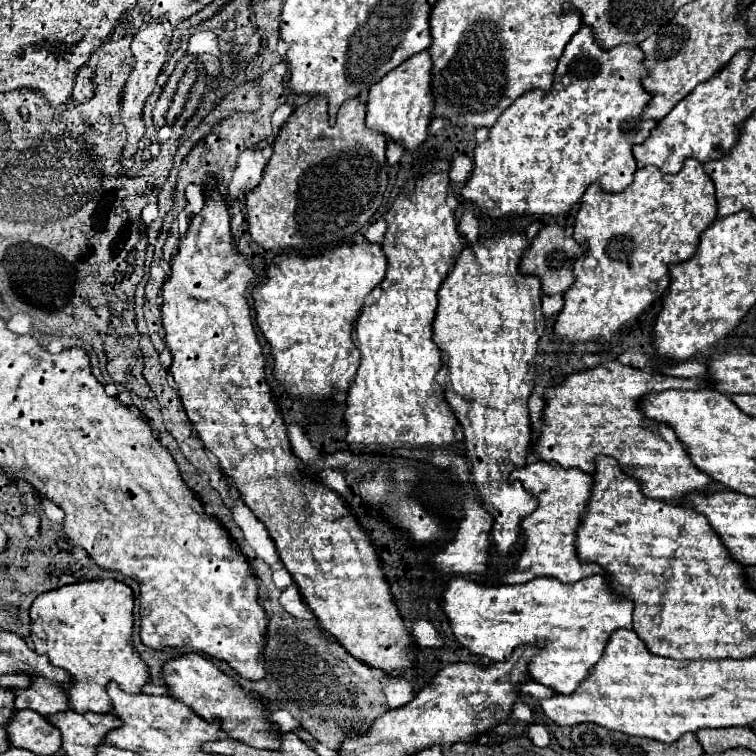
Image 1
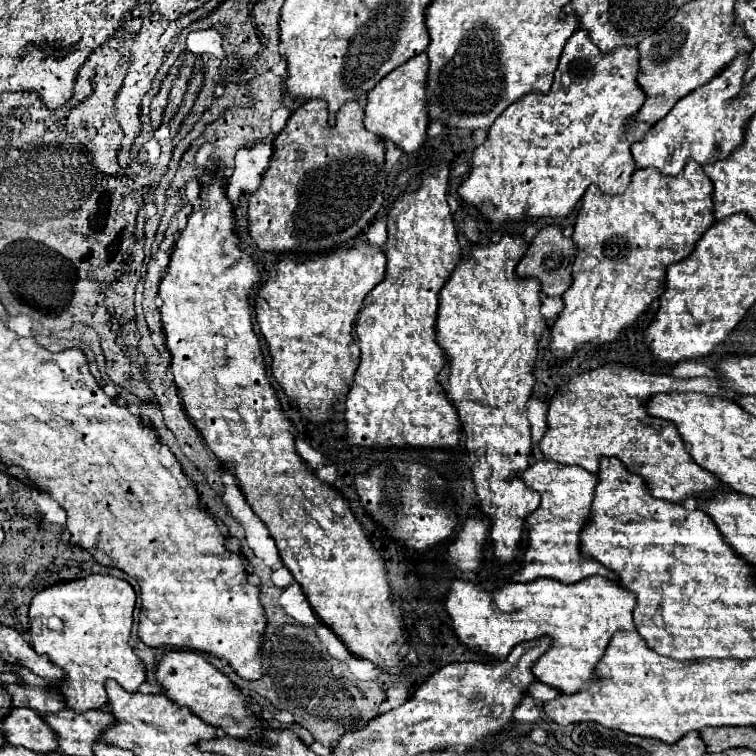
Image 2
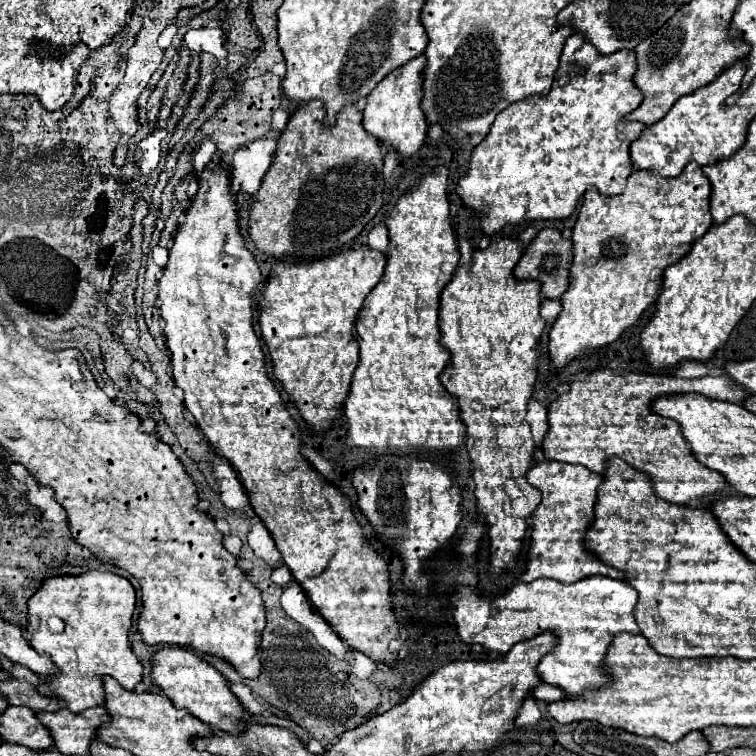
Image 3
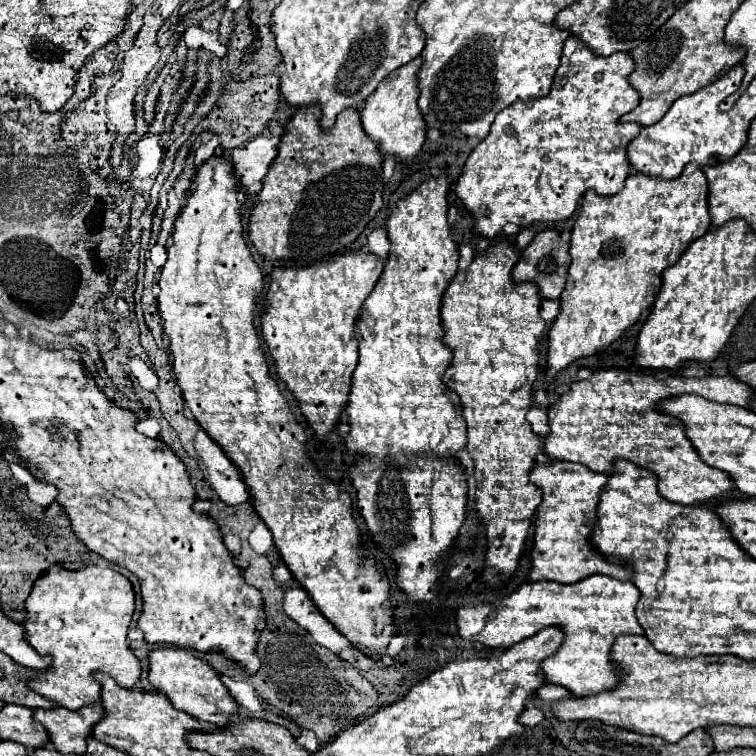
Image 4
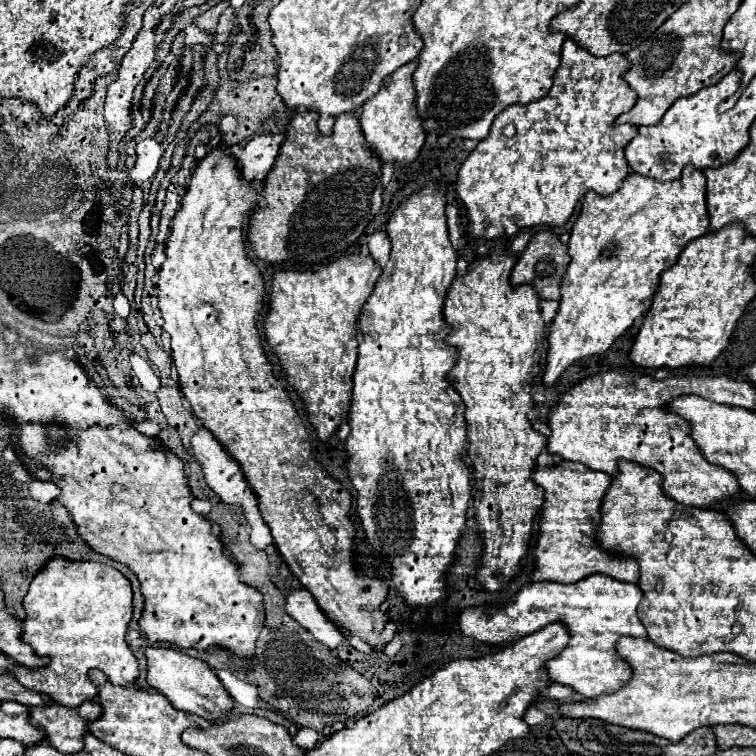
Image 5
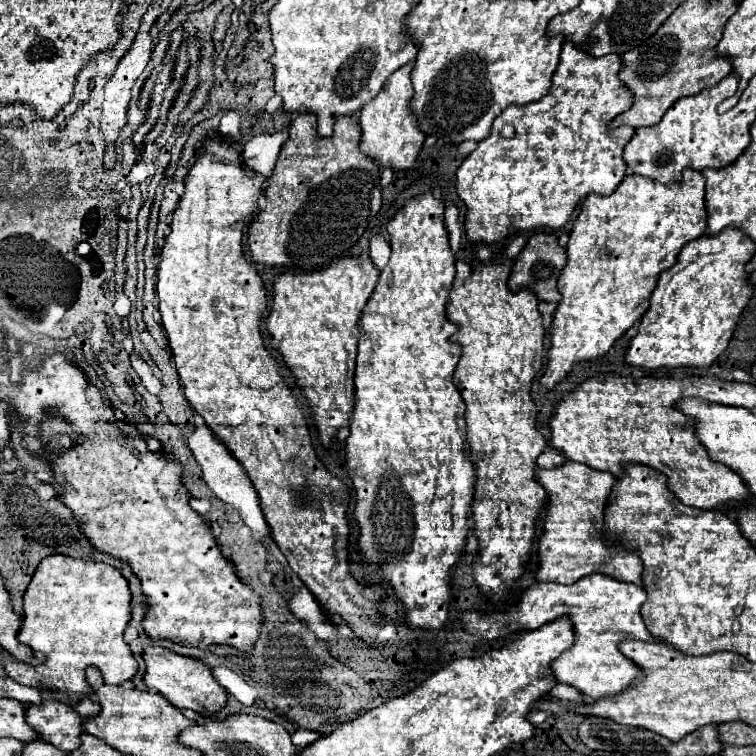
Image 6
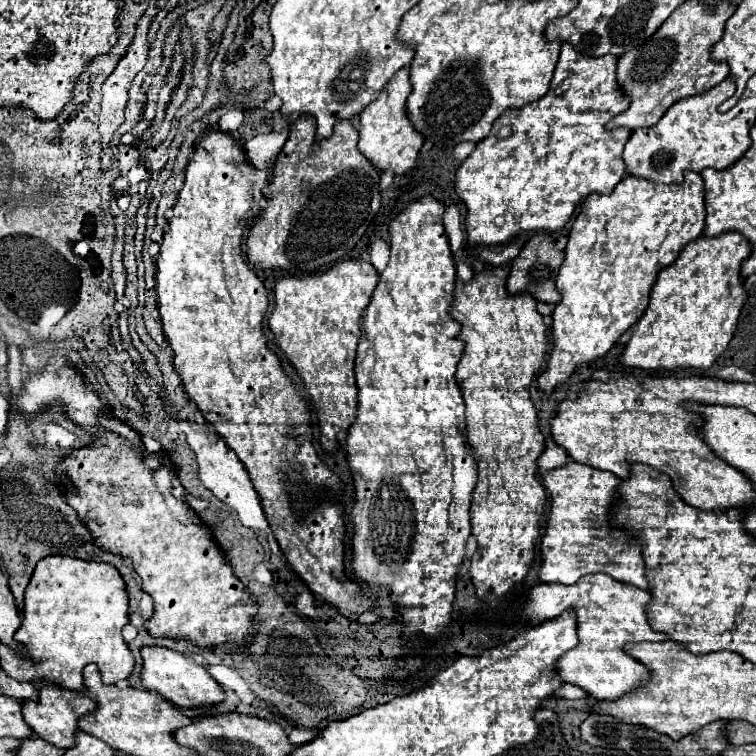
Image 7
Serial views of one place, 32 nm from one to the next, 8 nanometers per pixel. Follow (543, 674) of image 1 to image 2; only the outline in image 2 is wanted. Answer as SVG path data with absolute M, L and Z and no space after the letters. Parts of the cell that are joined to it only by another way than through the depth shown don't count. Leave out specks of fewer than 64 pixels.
M590 576L574 584L538 578L526 584L506 584L492 592L454 580L446 594L446 612L452 618L458 640L496 660L504 660L516 644L548 636L552 648L532 664L532 674L538 682L562 694L574 694L586 680L592 680L596 662L602 658L614 632L634 630L634 604L636 598L628 590L618 588L616 582L604 576Z

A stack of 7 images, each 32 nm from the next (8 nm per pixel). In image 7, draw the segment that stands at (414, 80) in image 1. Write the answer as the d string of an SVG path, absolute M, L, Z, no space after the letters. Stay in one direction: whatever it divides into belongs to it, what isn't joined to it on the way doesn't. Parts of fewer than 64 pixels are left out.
M410 66L400 68L392 80L384 86L384 90L380 92L380 96L376 100L372 100L362 112L360 112L360 142L358 148L360 152L378 168L378 170L392 170L394 174L404 174L408 172L414 162L416 156L422 148L424 138L420 136L420 132L414 128L412 122L408 122L410 118L406 116L406 100L412 92L410 86Z

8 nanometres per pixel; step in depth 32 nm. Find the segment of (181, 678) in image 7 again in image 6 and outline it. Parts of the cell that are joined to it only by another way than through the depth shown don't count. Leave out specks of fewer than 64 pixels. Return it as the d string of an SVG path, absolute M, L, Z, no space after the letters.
M156 646L150 648L150 654L144 654L144 660L146 660L146 674L144 674L146 686L150 690L160 692L176 708L194 710L202 716L212 718L220 712L220 708L224 708L228 704L226 690L218 684L218 680L212 676L212 670L202 660L182 656L174 650L156 648Z

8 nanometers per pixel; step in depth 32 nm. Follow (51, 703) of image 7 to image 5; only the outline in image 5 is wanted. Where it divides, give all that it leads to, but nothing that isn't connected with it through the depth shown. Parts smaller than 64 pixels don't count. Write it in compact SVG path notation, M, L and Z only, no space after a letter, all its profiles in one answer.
M52 702L48 708L32 708L30 720L46 732L46 740L64 754L78 754L84 748L88 724L98 720L102 706L84 702L80 708L64 708Z

